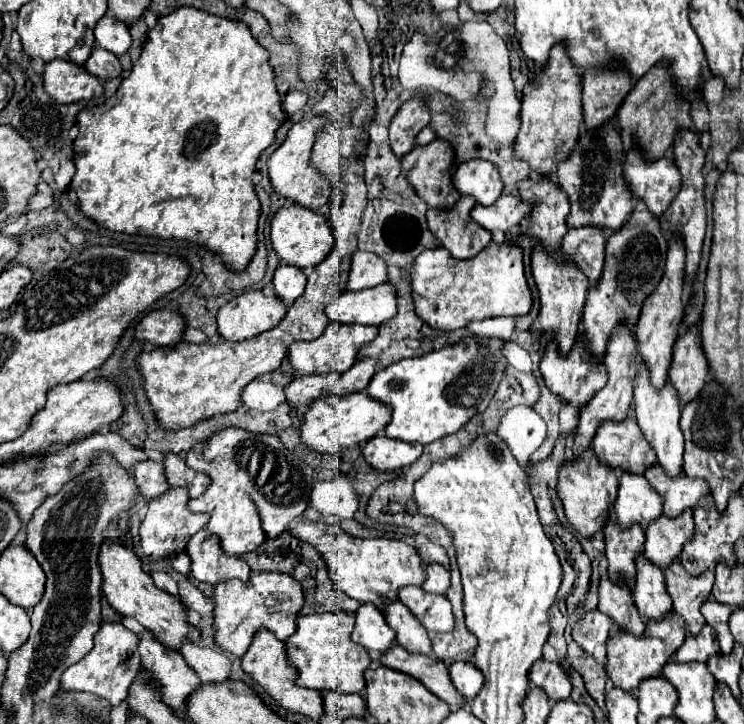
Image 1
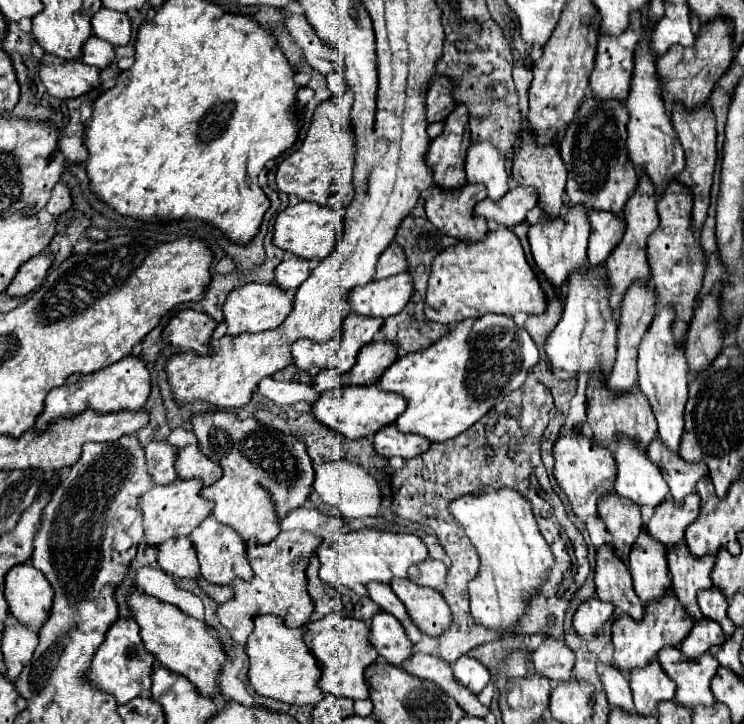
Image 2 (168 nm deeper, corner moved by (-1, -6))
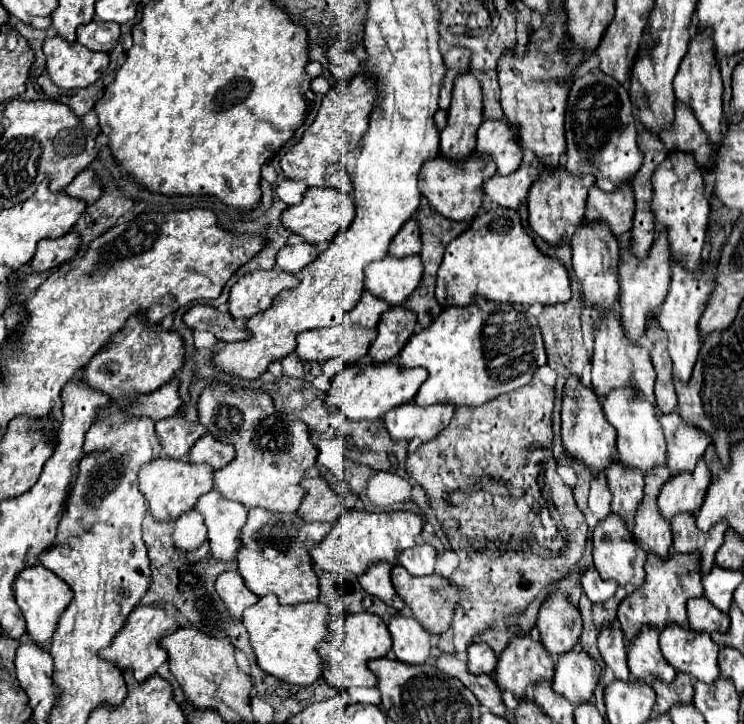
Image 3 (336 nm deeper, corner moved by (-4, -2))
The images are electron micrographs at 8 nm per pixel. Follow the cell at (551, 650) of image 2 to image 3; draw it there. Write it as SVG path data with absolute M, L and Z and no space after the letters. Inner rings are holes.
M552 593L538 613L536 627L540 631L544 649L550 651L550 655L556 659L578 645L582 619L578 609L566 597Z

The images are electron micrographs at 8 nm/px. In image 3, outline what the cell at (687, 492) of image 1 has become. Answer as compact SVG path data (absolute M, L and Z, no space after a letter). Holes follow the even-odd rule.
M676 411L660 413L658 421L662 425L666 445L668 445L668 469L672 475L694 471L698 459L704 455L706 447L712 443L704 431L686 425Z

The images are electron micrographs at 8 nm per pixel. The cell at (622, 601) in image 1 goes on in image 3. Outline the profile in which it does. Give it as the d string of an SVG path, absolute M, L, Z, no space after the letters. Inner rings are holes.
M610 513L608 519L598 523L598 527L594 529L592 541L594 541L594 567L600 573L600 577L602 579L614 579L618 585L630 585L634 591L638 591L646 579L646 573L644 573L646 555L634 543L632 533L624 525L624 521L620 521L618 515Z

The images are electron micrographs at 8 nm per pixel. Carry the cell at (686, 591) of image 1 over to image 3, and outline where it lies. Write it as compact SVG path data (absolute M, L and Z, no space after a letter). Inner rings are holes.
M676 515L676 519L672 519L672 535L674 535L672 551L684 555L698 553L700 573L706 575L714 567L714 555L724 543L726 529L728 529L726 523L716 523L716 527L702 533L696 529L694 515Z

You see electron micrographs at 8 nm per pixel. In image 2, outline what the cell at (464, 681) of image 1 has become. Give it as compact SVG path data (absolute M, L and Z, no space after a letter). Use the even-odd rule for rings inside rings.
M469 655L459 657L453 665L453 671L455 671L455 679L475 693L481 693L481 689L489 683L491 677L487 675L487 667Z

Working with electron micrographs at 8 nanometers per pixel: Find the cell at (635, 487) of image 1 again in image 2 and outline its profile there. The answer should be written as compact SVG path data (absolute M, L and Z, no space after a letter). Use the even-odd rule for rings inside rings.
M617 435L615 461L615 491L621 497L631 499L639 507L657 507L669 497L669 487L663 481L659 467L649 459L647 449L637 447L627 435Z

